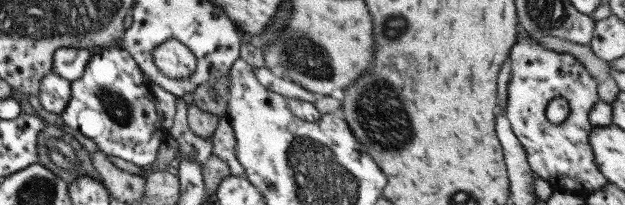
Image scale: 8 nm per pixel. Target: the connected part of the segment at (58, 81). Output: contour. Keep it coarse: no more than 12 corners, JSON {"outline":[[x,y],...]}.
{"outline":[[50,71],[36,97],[45,111],[60,114],[70,98],[70,81]]}

